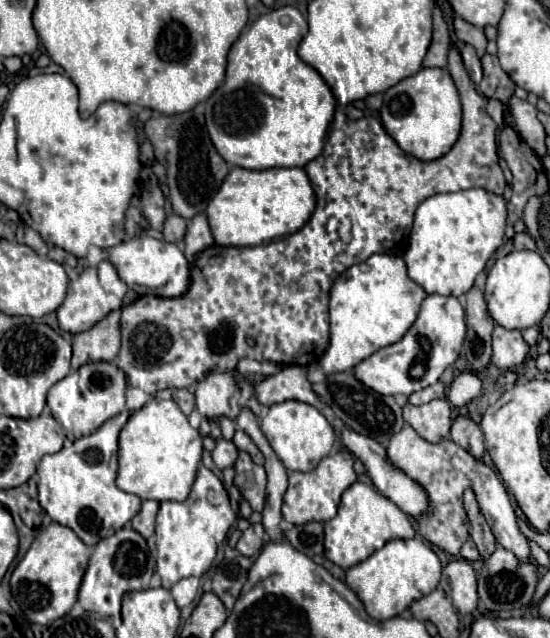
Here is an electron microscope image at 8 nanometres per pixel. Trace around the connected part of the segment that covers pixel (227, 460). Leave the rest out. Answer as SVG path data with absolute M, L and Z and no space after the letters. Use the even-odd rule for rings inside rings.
M217 439L215 443L215 449L213 449L213 461L219 469L225 469L225 467L233 467L237 459L237 447L233 441L227 441L227 439Z

